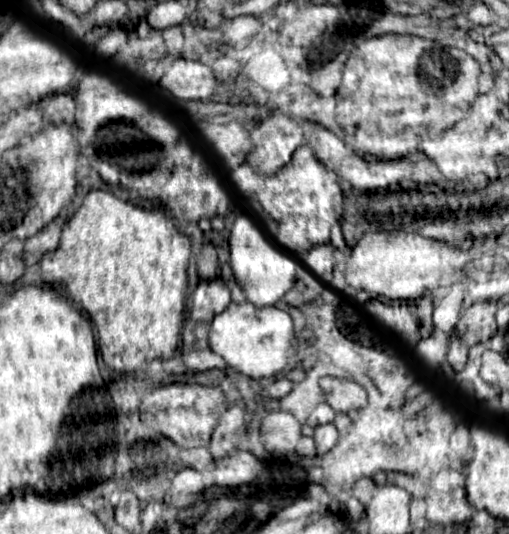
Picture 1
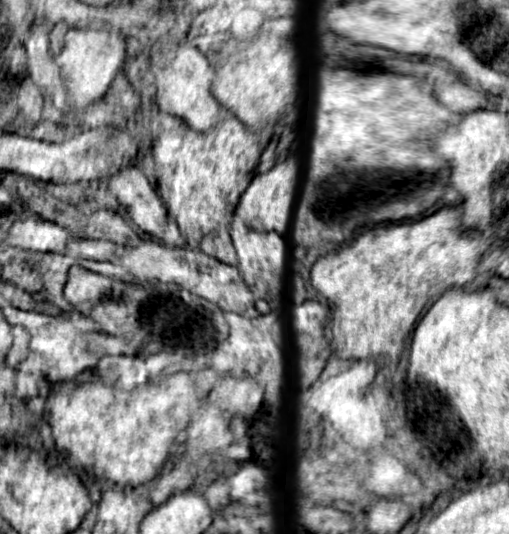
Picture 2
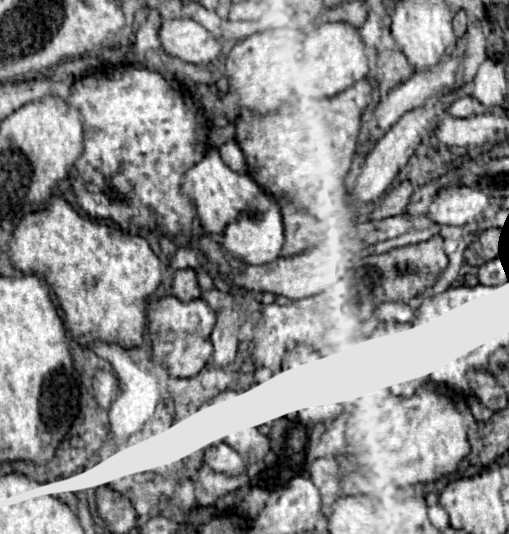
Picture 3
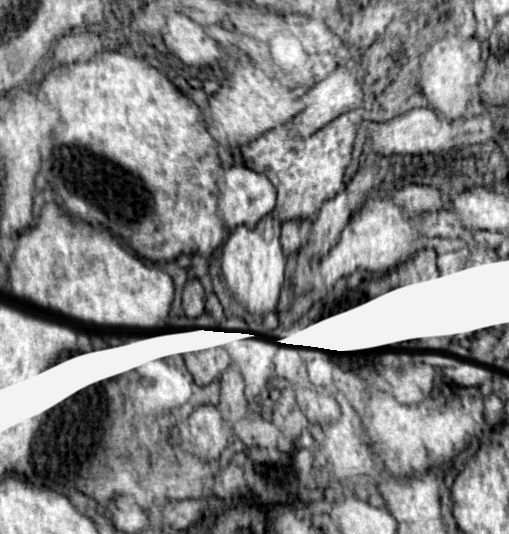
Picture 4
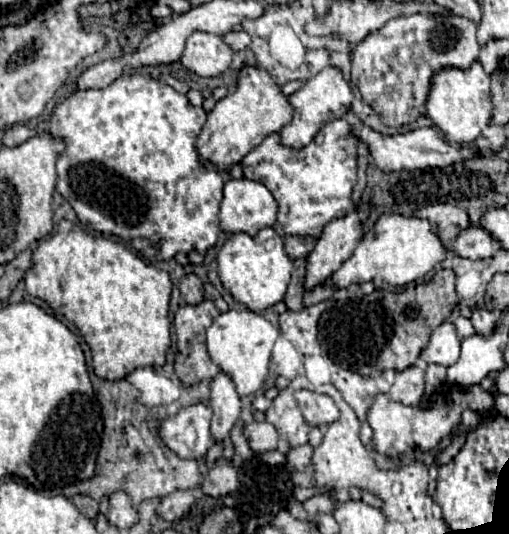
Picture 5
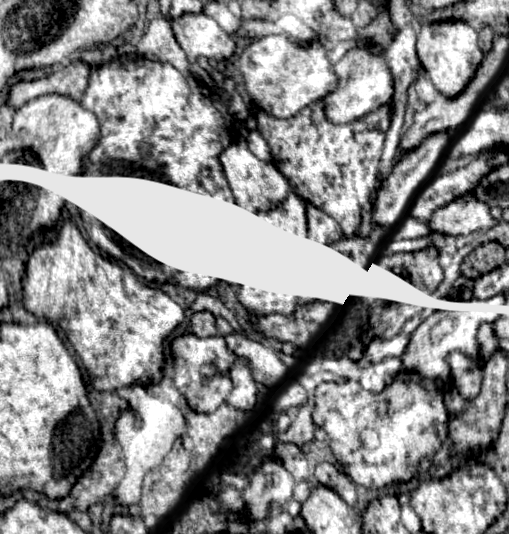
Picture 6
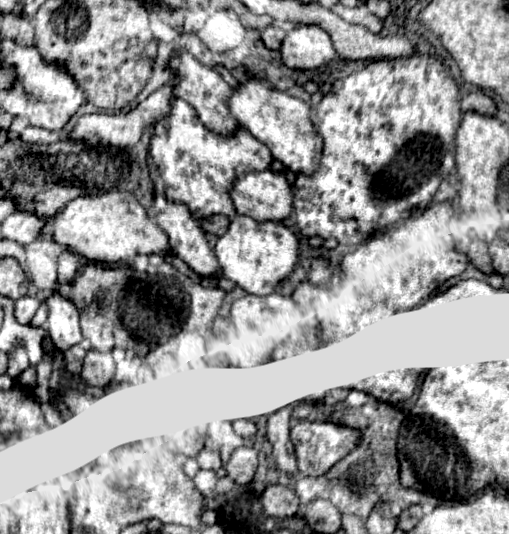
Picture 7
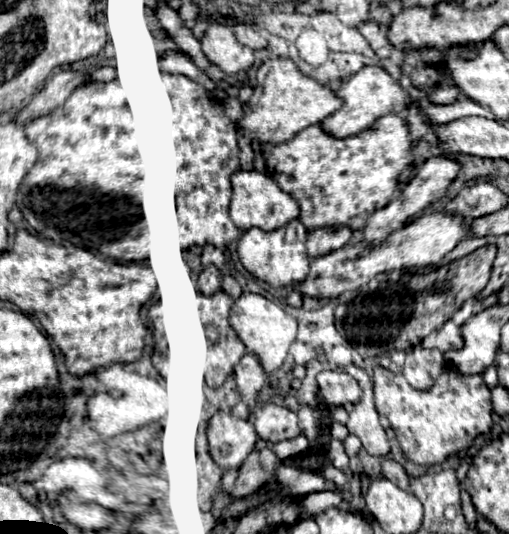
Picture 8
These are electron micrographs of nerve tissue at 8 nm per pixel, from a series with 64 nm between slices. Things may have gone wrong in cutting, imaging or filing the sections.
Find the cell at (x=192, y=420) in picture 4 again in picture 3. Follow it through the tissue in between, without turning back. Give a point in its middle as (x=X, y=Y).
(x=223, y=459)

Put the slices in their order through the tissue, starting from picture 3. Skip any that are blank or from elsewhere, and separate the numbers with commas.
3, 6, 2, 8, 4, 5, 7, 1

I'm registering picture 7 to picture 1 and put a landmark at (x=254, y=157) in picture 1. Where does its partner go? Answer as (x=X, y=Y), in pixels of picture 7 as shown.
(x=239, y=126)

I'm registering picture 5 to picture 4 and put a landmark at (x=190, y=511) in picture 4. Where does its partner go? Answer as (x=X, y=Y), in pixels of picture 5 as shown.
(x=176, y=504)

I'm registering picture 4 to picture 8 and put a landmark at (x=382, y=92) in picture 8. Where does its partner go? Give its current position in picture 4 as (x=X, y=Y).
(x=348, y=90)

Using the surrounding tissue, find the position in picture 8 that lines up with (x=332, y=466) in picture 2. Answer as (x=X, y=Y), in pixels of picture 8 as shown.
(x=149, y=469)

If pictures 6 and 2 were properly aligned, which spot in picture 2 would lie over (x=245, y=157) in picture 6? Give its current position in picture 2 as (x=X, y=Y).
(x=279, y=171)

